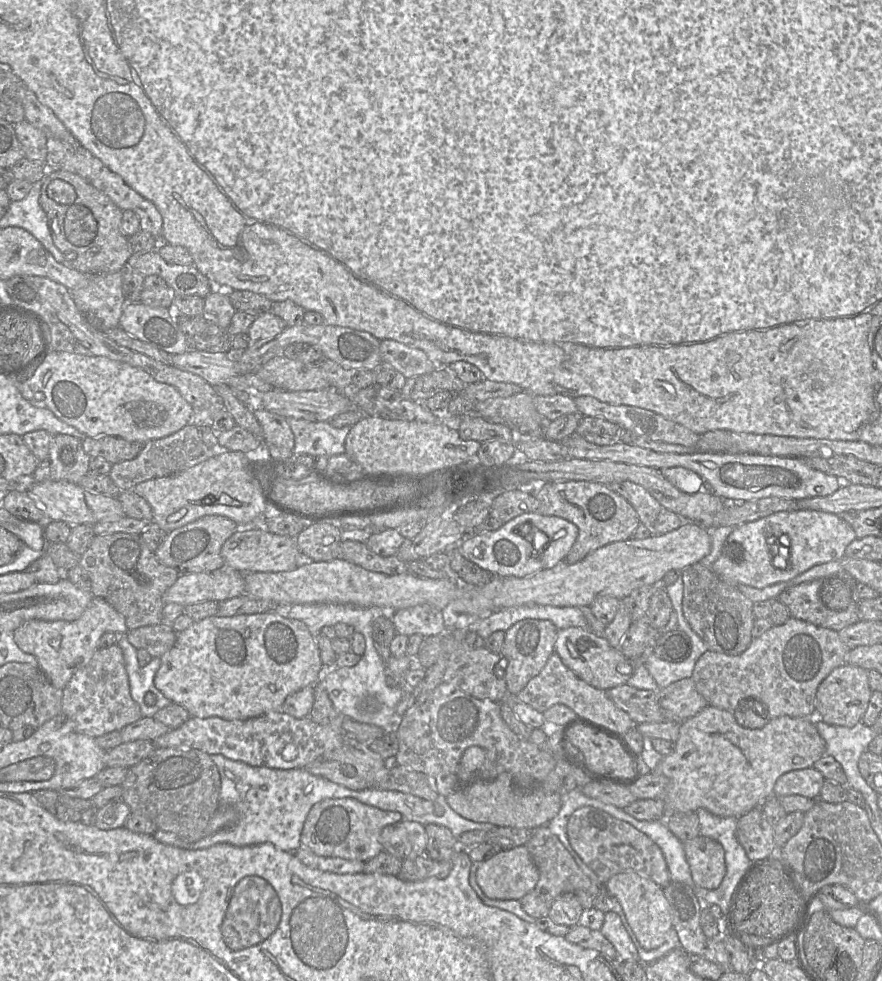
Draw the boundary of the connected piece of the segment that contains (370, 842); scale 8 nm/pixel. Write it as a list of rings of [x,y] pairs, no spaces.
[[[329,798],[314,804],[305,819],[301,846],[324,857],[367,862],[383,851],[380,833],[384,827],[403,820],[402,814],[364,804],[354,798]]]

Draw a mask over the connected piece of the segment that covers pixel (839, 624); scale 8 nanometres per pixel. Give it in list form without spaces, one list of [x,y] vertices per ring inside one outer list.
[[[845,570],[831,576],[803,582],[784,590],[778,597],[789,610],[790,616],[818,627],[839,632],[859,620],[857,581]]]

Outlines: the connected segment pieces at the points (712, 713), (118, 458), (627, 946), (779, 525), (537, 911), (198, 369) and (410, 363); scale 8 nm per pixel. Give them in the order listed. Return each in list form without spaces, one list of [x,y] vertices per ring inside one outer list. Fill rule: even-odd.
[[[707,706],[680,724],[675,750],[664,756],[653,772],[668,779],[668,786],[662,796],[667,814],[696,812],[703,808],[719,817],[739,819],[774,795],[774,786],[780,776],[790,771],[813,767],[824,756],[824,751],[825,741],[817,731],[814,718],[780,716],[770,719],[760,729],[748,729],[736,722],[733,712]]]
[[[115,436],[86,437],[82,440],[84,451],[92,459],[102,457],[111,465],[132,460],[142,451],[146,443],[127,441]]]
[[[612,911],[605,913],[600,932],[613,944],[621,960],[639,960],[636,946],[617,913]]]
[[[815,510],[782,511],[735,527],[724,542],[721,553],[711,569],[730,585],[737,587],[739,584],[744,584],[755,588],[764,588],[779,582],[791,580],[815,565],[830,561],[839,561],[845,556],[847,546],[855,538],[856,534],[853,528],[842,516]],[[782,535],[786,535],[790,541],[789,547],[783,545],[789,549],[787,567],[784,569],[775,567],[774,561],[776,555],[781,554],[779,538]]]
[[[547,825],[532,829],[532,834],[525,844],[539,872],[539,880],[532,891],[520,899],[523,910],[534,918],[547,917],[557,897],[564,893],[573,893],[583,909],[593,907],[599,886],[584,874],[574,858],[556,835],[550,832]]]
[[[188,350],[182,354],[172,355],[171,366],[198,375],[213,387],[226,384],[233,392],[245,390],[250,397],[273,389],[256,373],[239,374],[236,363],[228,360],[225,353]]]
[[[381,340],[380,355],[383,364],[390,365],[406,379],[424,374],[430,375],[435,371],[434,363],[425,352],[396,340]]]

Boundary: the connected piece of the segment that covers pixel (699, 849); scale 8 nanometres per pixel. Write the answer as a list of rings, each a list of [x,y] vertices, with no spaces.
[[[699,835],[683,843],[695,885],[706,890],[715,890],[726,874],[725,852],[714,839]]]

